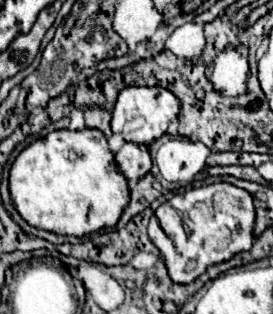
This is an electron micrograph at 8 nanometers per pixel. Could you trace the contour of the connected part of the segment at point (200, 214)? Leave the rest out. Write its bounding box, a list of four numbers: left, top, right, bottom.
[148,182,254,284]

